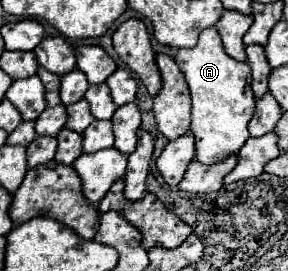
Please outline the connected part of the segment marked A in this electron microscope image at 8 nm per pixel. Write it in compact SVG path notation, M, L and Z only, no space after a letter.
M215 27L203 29L199 43L191 49L179 49L175 57L179 69L183 71L193 101L193 121L191 133L195 135L197 161L211 165L235 155L249 139L247 123L255 113L255 97L251 91L251 67L247 63L235 61L223 49L221 37Z

